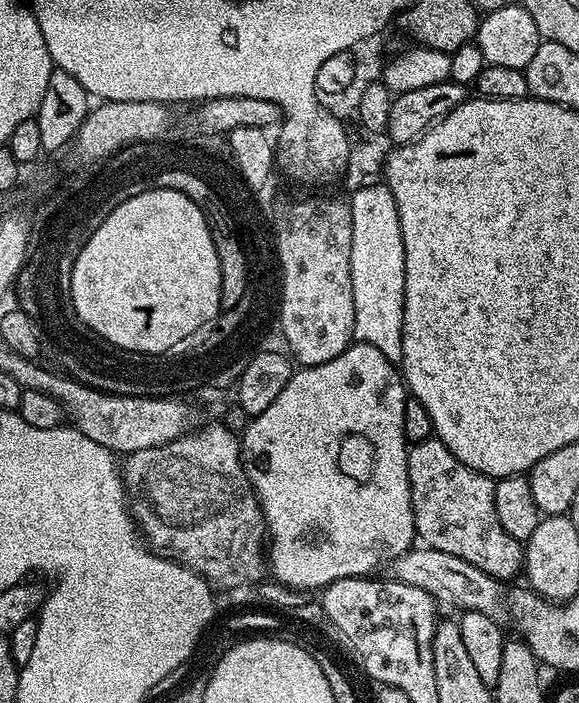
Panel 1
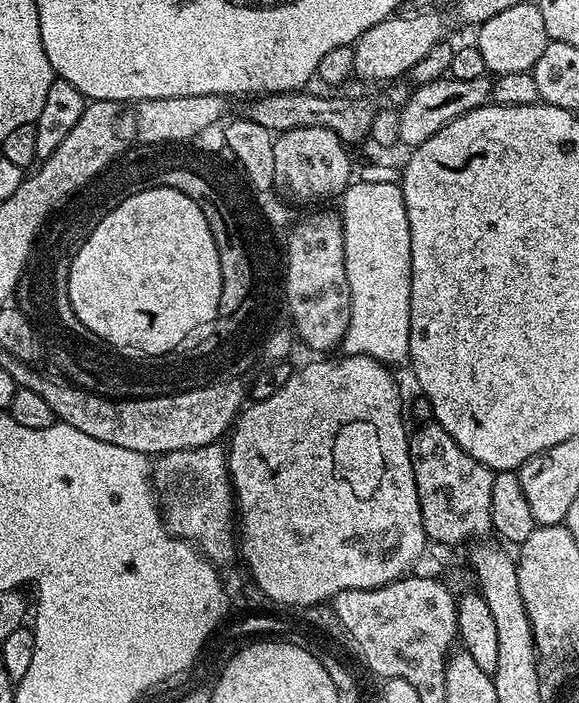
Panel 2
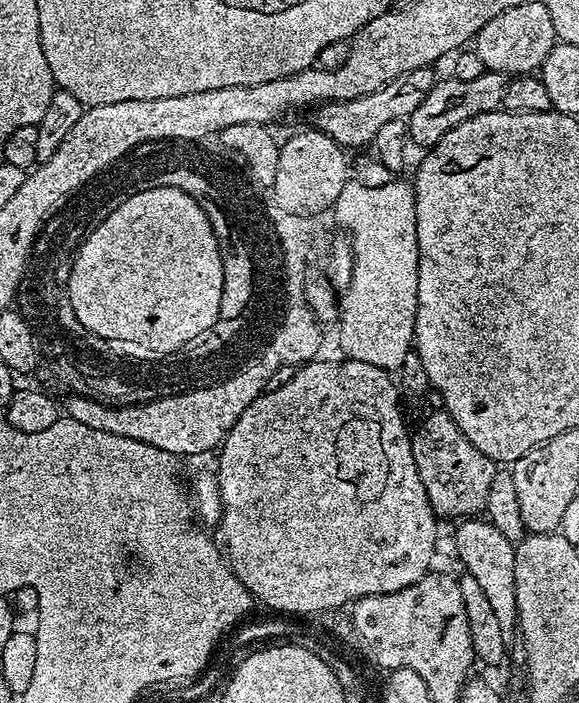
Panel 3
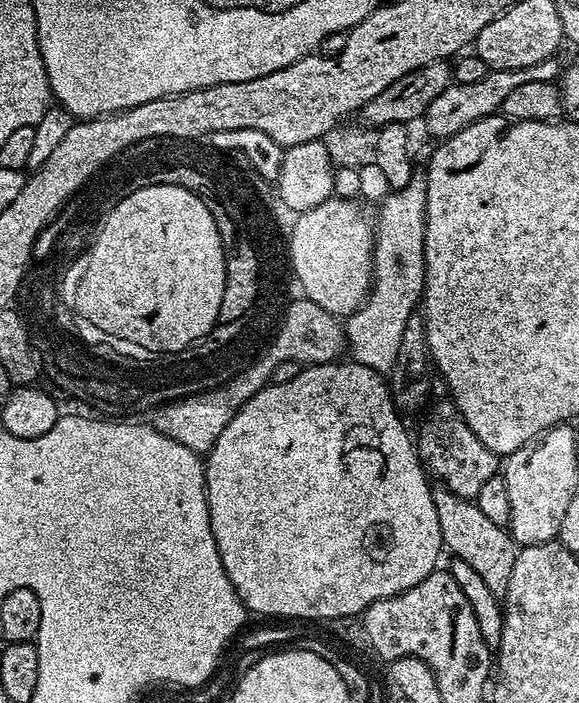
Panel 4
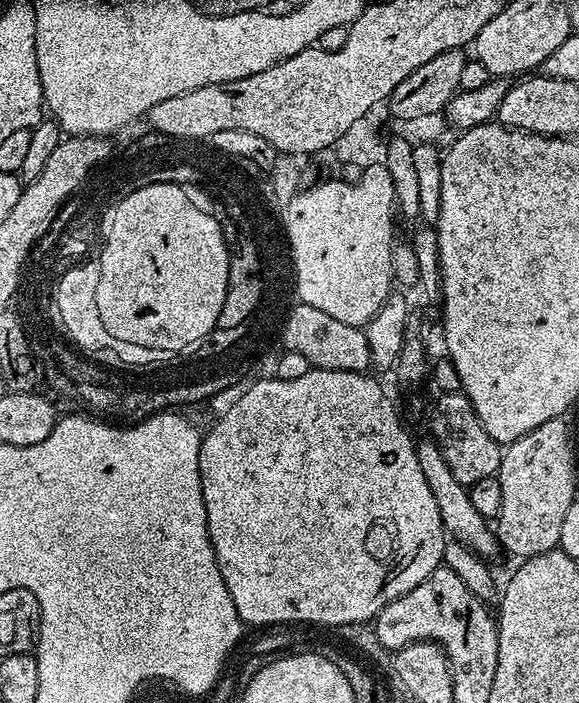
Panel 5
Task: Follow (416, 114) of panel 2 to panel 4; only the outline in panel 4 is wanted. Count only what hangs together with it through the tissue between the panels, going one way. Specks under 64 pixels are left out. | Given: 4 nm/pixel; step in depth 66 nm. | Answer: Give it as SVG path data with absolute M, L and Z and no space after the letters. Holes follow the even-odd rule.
M549 58L542 62L534 62L534 66L525 68L491 69L485 78L475 82L462 84L453 82L446 90L442 90L442 94L438 94L438 98L434 98L434 102L430 102L430 106L423 114L422 124L428 127L430 135L436 136L437 141L447 140L449 136L458 134L458 130L486 116L495 115L515 87L522 86L525 82L553 83L562 71L562 64L558 61L559 59Z

